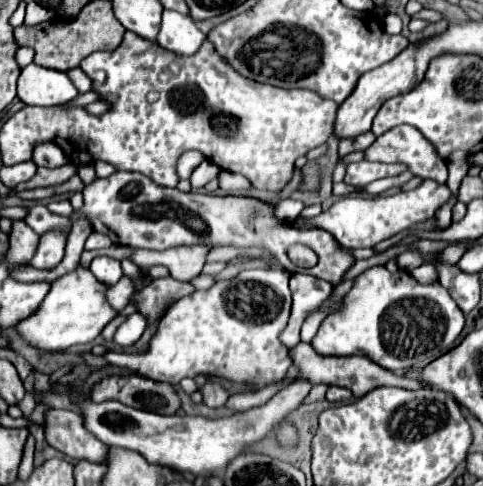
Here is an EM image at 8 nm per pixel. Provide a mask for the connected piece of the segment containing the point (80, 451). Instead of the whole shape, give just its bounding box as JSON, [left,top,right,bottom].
[45,409,109,463]

